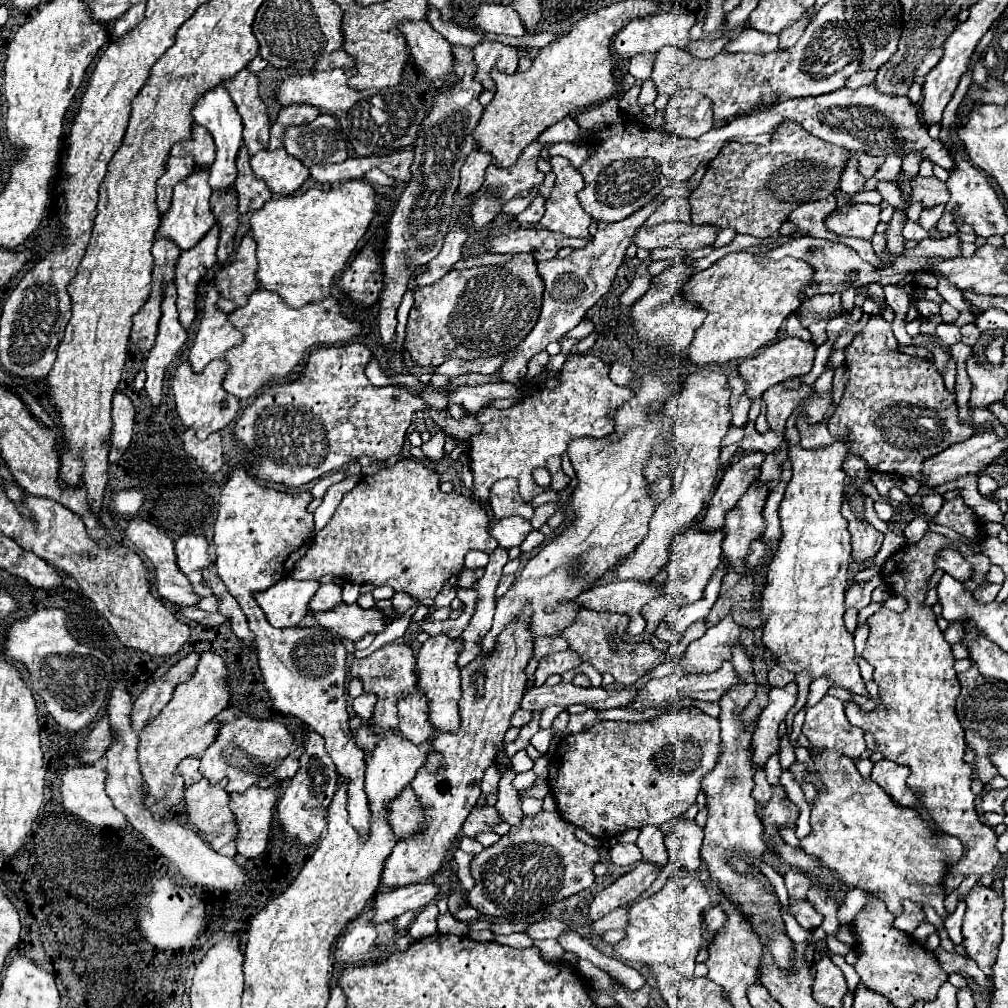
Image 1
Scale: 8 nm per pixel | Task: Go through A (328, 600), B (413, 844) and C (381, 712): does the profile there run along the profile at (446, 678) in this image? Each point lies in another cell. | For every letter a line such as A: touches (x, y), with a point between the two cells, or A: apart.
A: apart
B: touches (458, 708)
C: touches (415, 674)

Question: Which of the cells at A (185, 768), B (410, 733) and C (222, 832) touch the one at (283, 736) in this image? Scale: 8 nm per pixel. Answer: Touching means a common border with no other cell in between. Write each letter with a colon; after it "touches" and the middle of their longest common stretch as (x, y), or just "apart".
A: touches (198, 768)
B: apart
C: touches (217, 783)

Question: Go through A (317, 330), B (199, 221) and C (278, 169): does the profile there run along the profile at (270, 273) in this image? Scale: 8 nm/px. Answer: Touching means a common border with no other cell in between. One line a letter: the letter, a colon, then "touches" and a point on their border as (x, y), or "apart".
A: touches (289, 305)
B: apart
C: touches (286, 195)

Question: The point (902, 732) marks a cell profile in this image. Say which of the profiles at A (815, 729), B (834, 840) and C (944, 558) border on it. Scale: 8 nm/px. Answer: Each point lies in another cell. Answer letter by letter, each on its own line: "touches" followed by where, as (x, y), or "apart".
A: touches (855, 726)
B: touches (951, 863)
C: touches (960, 553)

